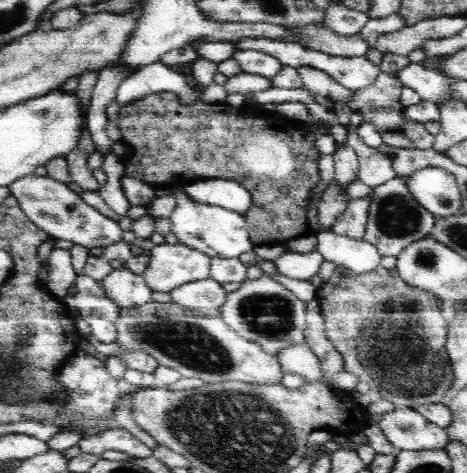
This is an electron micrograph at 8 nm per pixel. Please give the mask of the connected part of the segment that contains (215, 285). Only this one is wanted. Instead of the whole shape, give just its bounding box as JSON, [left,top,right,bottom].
[171,277,228,317]

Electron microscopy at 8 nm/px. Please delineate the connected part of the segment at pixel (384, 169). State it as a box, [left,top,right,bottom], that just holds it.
[346,124,397,187]

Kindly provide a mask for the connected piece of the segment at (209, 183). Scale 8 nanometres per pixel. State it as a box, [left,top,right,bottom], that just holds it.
[182,177,252,214]

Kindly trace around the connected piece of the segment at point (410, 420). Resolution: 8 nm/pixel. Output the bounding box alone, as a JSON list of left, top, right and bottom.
[378,406,449,450]

